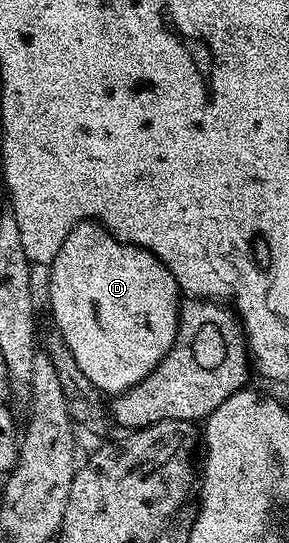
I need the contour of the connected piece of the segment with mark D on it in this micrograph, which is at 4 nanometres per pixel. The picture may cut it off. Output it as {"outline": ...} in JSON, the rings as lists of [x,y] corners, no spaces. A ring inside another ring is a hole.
{"outline":[[[87,221],[77,225],[66,243],[62,245],[58,255],[52,260],[50,272],[52,274],[48,277],[48,301],[52,304],[52,317],[56,320],[55,332],[62,335],[66,347],[72,352],[74,363],[80,368],[82,375],[86,375],[86,379],[90,379],[90,383],[94,383],[94,387],[101,393],[117,395],[124,393],[127,389],[134,388],[136,384],[146,379],[156,368],[161,366],[161,361],[168,353],[173,352],[178,341],[177,329],[181,315],[182,294],[174,275],[170,275],[164,262],[158,260],[150,251],[140,249],[136,245],[126,245],[123,241],[118,241],[105,232],[97,222]]]}

